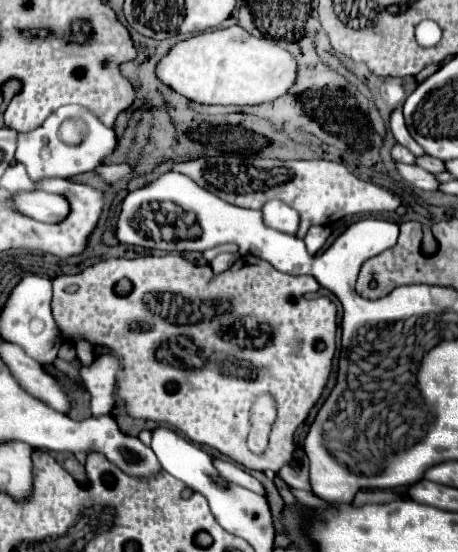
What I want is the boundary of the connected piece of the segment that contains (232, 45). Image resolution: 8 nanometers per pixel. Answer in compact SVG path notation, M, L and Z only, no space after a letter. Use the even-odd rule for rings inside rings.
M242 26L200 32L178 42L158 64L158 78L200 104L264 104L284 96L296 82L296 58L266 38L256 38Z

